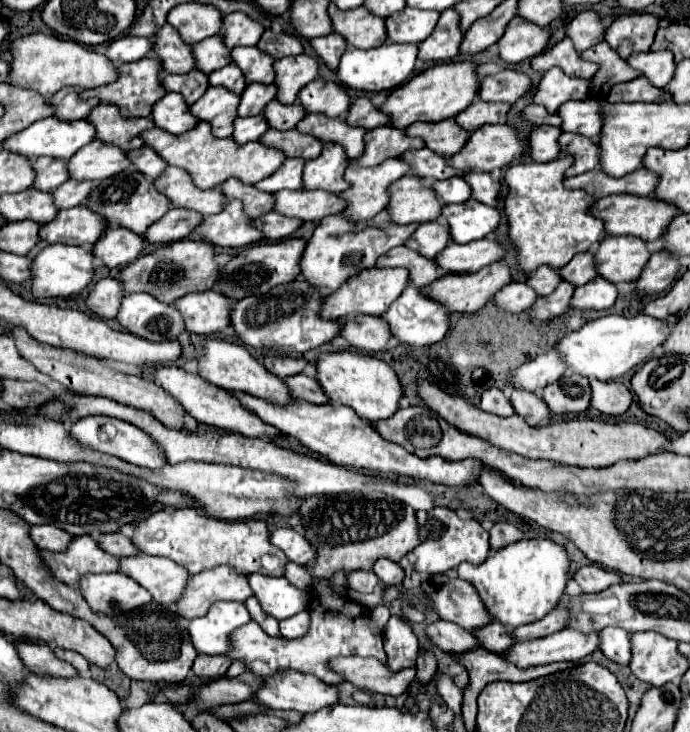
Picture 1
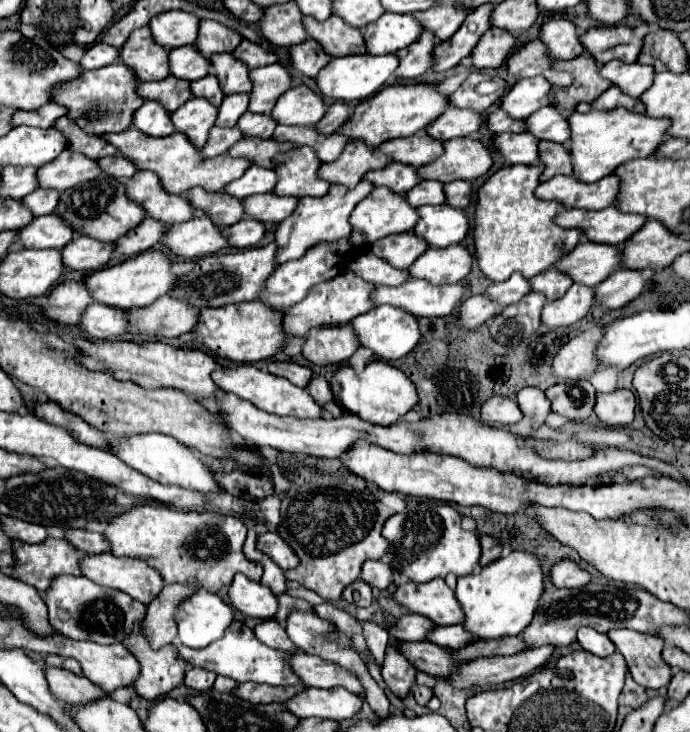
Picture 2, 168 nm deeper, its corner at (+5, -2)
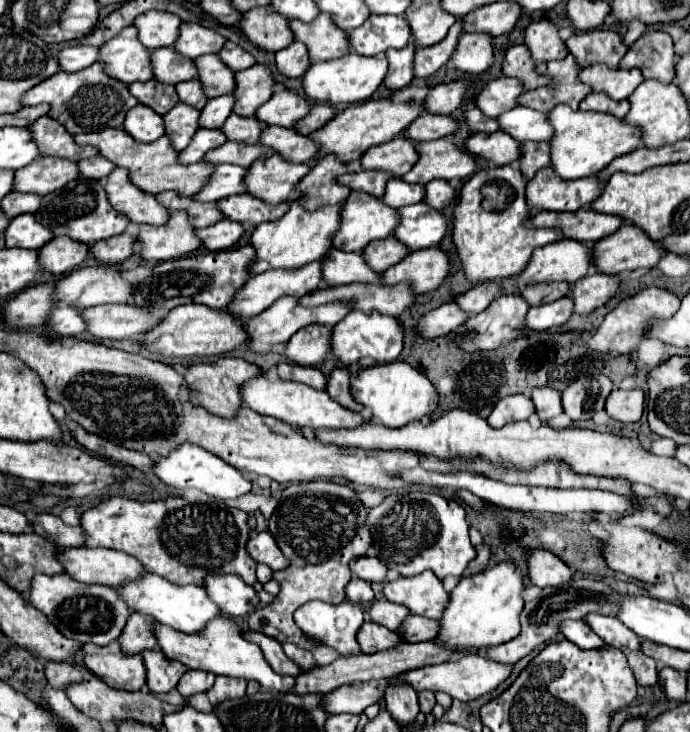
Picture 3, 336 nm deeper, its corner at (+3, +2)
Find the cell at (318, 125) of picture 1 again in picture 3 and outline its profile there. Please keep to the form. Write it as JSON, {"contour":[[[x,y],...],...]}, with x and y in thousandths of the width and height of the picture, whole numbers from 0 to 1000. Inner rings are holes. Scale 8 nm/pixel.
{"contour":[[[383,172],[377,197],[397,202],[403,210],[423,221],[449,221],[464,208],[464,199],[452,189],[432,183],[426,175],[409,172]]]}

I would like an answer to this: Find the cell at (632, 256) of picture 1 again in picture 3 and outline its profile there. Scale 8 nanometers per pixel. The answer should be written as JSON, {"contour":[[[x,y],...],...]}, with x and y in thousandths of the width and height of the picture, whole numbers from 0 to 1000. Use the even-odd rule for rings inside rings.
{"contour":[[[809,328],[774,342],[762,369],[754,374],[762,388],[817,383],[838,385],[855,372],[864,372],[858,339],[835,328]]]}

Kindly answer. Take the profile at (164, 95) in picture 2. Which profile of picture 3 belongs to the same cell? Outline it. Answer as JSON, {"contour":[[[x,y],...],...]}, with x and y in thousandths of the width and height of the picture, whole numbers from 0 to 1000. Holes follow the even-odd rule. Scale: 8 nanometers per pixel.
{"contour":[[[223,107],[214,112],[188,115],[188,126],[200,134],[200,139],[217,145],[229,156],[241,156],[261,139],[255,117],[241,117],[241,115],[223,112]]]}

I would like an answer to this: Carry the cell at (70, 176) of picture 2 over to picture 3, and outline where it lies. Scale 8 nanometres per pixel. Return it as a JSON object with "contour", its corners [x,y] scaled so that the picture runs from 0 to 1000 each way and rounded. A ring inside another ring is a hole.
{"contour":[[[64,213],[64,216],[55,216],[55,221],[46,221],[43,227],[23,232],[20,249],[26,262],[46,262],[46,265],[67,268],[96,254],[96,249],[107,243],[113,243],[110,221]]]}

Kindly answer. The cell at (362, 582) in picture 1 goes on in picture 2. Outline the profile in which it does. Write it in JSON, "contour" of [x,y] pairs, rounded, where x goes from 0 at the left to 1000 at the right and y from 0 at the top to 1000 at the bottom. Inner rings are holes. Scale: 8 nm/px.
{"contour":[[[516,792],[499,803],[499,820],[513,828],[536,828],[539,825],[539,803],[528,792]]]}

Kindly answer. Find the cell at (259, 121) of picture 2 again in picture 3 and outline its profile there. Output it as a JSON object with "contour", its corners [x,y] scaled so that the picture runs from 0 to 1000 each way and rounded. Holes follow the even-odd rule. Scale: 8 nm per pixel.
{"contour":[[[336,156],[322,172],[322,180],[330,186],[330,191],[339,191],[339,194],[351,191],[357,197],[371,197],[380,183],[380,169],[368,158],[351,161],[345,156]]]}

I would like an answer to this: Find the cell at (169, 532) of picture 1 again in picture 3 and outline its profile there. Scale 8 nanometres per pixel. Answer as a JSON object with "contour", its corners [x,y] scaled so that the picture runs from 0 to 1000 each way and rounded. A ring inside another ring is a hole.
{"contour":[[[165,678],[119,702],[119,721],[125,727],[125,746],[148,746],[191,757],[214,781],[223,781],[258,801],[293,798],[299,784],[348,784],[357,798],[371,795],[371,768],[357,757],[359,740],[359,702],[325,691],[319,686],[272,686],[270,680],[241,680],[229,686],[200,686],[180,678]]]}

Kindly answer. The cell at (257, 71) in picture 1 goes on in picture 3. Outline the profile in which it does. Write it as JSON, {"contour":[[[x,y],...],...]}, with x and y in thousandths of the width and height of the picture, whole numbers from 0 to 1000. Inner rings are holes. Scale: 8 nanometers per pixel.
{"contour":[[[313,74],[287,77],[281,85],[287,90],[287,109],[293,109],[301,134],[339,126],[339,98]]]}

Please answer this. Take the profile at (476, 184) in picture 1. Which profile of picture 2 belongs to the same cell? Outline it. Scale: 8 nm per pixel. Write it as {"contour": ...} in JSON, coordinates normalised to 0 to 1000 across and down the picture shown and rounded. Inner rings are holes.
{"contour":[[[661,246],[643,254],[643,265],[646,265],[646,279],[655,284],[675,284],[681,279],[684,270],[684,254],[672,246]]]}

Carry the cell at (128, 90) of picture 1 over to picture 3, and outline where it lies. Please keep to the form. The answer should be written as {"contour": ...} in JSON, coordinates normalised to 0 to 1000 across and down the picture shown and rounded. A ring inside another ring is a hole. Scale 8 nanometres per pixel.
{"contour":[[[139,85],[116,98],[84,98],[78,101],[78,107],[70,107],[67,112],[58,112],[46,123],[41,123],[32,134],[32,142],[72,142],[70,158],[84,164],[96,178],[101,178],[101,183],[128,183],[154,175],[177,175],[186,150],[194,148],[200,137],[188,128],[186,115],[159,107],[151,93],[154,87]]]}

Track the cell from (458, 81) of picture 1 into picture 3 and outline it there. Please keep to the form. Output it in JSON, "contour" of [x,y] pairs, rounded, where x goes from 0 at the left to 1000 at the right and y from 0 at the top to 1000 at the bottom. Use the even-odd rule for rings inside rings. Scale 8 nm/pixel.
{"contour":[[[551,134],[551,137],[533,137],[525,142],[504,145],[501,150],[490,153],[481,167],[449,183],[455,194],[464,197],[464,216],[470,210],[487,210],[496,221],[513,221],[525,216],[525,210],[548,197],[571,191],[577,183],[586,183],[586,178],[600,167],[612,153],[614,153],[612,139],[568,139],[565,134]]]}

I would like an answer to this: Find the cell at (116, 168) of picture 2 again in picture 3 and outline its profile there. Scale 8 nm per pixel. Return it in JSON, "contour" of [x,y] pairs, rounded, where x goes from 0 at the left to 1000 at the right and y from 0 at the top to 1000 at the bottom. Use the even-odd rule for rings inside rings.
{"contour":[[[136,213],[136,216],[113,221],[113,230],[116,230],[119,240],[133,243],[133,246],[145,246],[145,243],[154,243],[154,238],[159,238],[159,232],[165,232],[168,227],[159,224],[159,219],[154,219],[154,216]]]}

